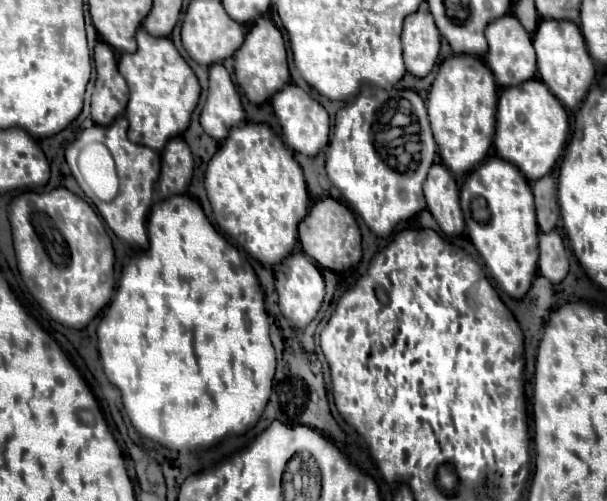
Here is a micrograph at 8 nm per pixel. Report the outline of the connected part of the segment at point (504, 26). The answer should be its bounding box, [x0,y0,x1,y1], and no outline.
[486,16,536,88]

